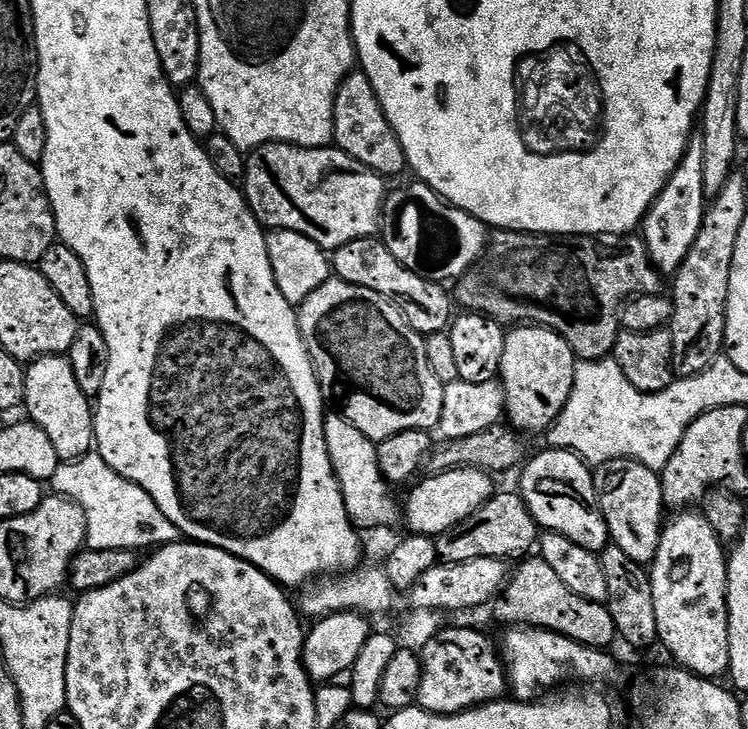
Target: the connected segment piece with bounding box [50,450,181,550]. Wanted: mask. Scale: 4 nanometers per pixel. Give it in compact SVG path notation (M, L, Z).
M95 450L87 452L77 460L61 462L58 470L52 475L50 488L53 493L75 500L77 506L84 511L86 530L88 531L86 544L87 547L94 550L122 550L123 548L155 550L161 544L174 544L181 539L180 531L173 526L170 518L166 518L166 514L162 514L162 510L158 510L158 502L154 502L154 498L150 498L150 494L146 494L146 490L142 490L142 486L119 476Z

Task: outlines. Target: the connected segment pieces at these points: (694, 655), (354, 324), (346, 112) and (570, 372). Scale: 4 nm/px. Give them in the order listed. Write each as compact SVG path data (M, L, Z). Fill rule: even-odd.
M680 510L665 523L660 545L650 565L654 590L654 615L658 617L658 640L677 660L681 669L694 676L720 678L727 673L730 662L730 634L728 633L728 556L720 543L714 526L700 510Z
M330 278L325 284L318 286L318 290L314 290L314 294L310 294L310 298L306 298L306 302L298 305L298 315L300 318L300 333L306 342L306 350L312 359L320 389L325 401L331 407L332 404L336 407L333 408L335 415L346 418L346 422L350 422L350 426L362 430L362 434L366 434L366 438L370 438L374 442L379 442L386 438L394 438L394 434L409 432L410 430L428 432L439 425L442 418L442 394L444 393L445 384L435 377L433 370L430 368L430 363L427 361L425 337L411 328L410 322L407 321L396 304L388 300L384 294L375 293L374 290L366 290L362 286L354 286L350 282L339 278Z
M363 70L349 72L336 92L332 138L335 147L350 154L350 158L362 162L362 166L366 166L370 172L376 172L379 176L400 176L408 168L408 159L402 142L390 126L382 110L382 102L378 102L378 94Z
M516 326L505 335L500 375L498 377L504 385L504 411L506 420L511 427L521 434L527 432L547 433L555 424L556 419L562 414L566 402L572 393L578 357L572 353L572 347L552 328L539 326Z

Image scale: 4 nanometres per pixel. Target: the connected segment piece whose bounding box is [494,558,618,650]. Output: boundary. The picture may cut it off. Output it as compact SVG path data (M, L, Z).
M524 558L516 566L494 604L496 616L504 626L544 628L547 632L557 632L574 642L601 650L611 649L611 644L617 643L614 618L610 618L607 603L595 604L586 598L578 598L574 590L562 586L562 578L558 578L544 560Z

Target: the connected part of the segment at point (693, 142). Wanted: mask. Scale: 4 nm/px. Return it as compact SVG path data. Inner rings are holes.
M698 130L693 131L692 137L688 139L688 149L682 154L674 174L670 174L664 189L648 207L642 221L642 239L646 250L654 266L665 278L675 277L698 238L698 230L702 230L704 213L710 203L710 197L704 190L703 155L702 134Z

